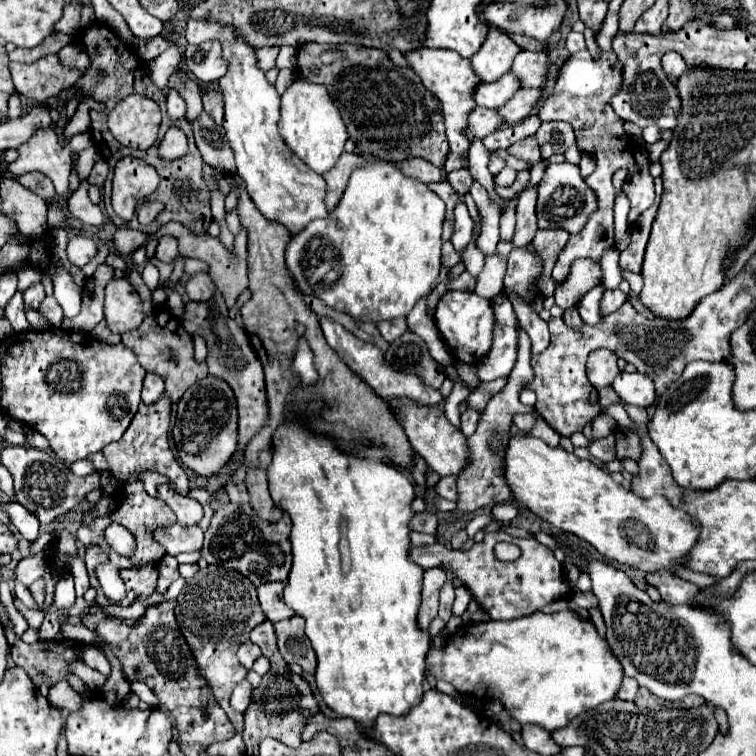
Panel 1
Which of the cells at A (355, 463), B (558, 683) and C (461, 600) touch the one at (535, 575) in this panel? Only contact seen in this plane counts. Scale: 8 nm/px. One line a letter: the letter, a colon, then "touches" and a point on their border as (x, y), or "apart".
A: touches (412, 561)
B: touches (515, 617)
C: touches (468, 590)

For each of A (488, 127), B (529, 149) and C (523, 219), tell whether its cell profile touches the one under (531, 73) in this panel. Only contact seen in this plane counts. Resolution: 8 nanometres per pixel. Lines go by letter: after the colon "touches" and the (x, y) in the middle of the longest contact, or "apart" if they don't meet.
A: apart
B: apart
C: apart

